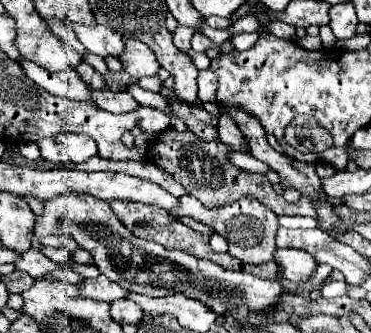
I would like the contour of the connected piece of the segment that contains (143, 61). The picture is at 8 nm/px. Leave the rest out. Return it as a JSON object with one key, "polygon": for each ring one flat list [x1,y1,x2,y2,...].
{"polygon":[[134,38,126,40,126,50,122,52,120,62,124,64,124,70,118,72,118,74,110,72,106,76,106,82,112,80,112,82,120,84,122,90,124,90,126,82,134,82,140,76,152,76,152,74,156,74,160,70,160,64,154,58,154,52,146,44,142,44,142,42,134,40]]}

